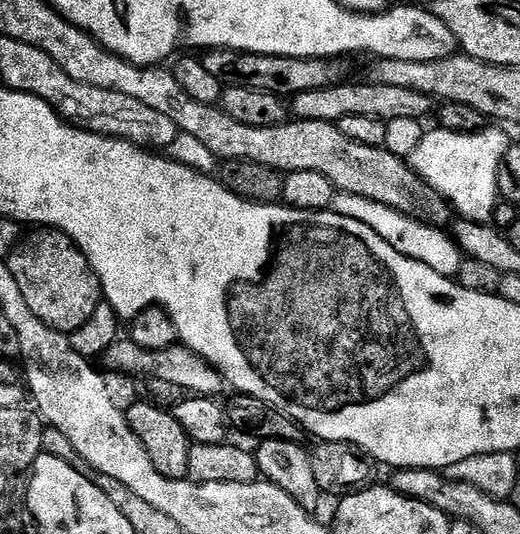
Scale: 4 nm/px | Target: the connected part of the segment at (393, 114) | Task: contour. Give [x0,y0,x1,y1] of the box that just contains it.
[290,80,434,124]

